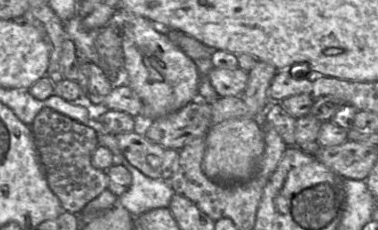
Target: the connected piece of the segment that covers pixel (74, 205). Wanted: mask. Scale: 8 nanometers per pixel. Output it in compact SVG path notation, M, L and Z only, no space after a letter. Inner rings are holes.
M50 108L40 110L29 127L49 188L59 199L64 211L80 214L85 206L108 186L106 171L96 169L91 164L92 154L98 146L98 133Z

